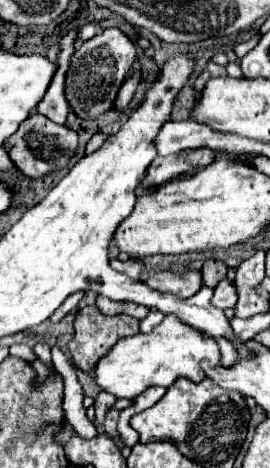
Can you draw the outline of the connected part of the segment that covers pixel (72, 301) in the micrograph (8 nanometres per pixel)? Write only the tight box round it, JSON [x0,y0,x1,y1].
[50,292,82,322]

